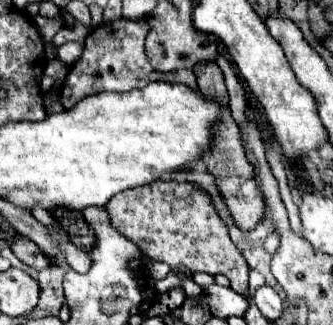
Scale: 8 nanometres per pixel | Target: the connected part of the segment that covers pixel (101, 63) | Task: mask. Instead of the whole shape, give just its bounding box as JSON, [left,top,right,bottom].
[61,20,159,110]

